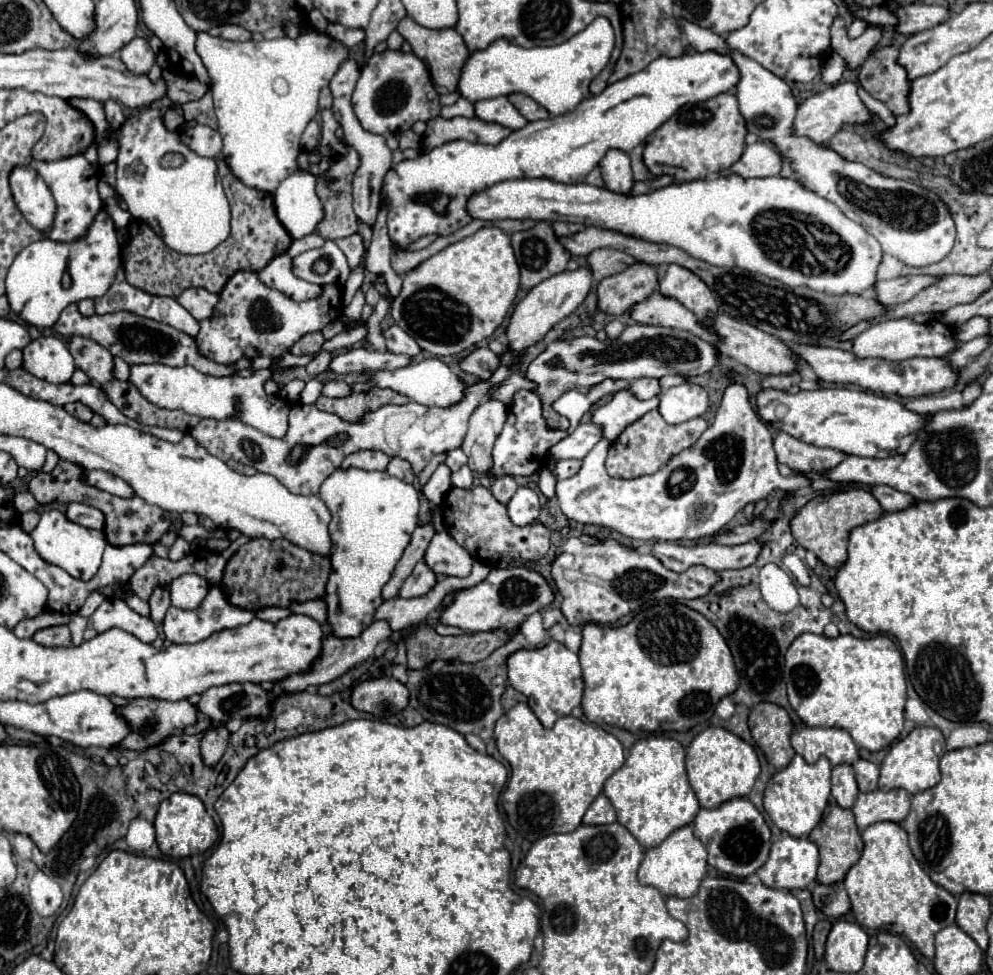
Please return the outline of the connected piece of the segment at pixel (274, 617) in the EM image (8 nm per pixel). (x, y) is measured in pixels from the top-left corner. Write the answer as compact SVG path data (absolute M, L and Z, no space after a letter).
M271 606L271 608L263 608L263 610L257 610L255 612L255 616L259 618L259 620L265 620L265 622L279 622L279 620L283 620L283 618L287 618L287 616L291 616L293 612L289 610L289 608L275 608L275 606Z

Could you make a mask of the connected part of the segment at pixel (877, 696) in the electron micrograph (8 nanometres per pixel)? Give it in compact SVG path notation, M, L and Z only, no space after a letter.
M801 634L789 646L785 654L785 674L789 704L797 716L809 728L843 728L851 734L859 748L869 752L879 752L893 744L903 730L903 714L907 700L907 682L903 656L897 644L889 636L873 638L853 638L849 634L837 638L825 638L819 634Z

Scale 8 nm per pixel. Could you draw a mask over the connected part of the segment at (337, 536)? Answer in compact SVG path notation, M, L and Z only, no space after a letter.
M337 468L323 482L317 496L333 516L329 524L333 572L325 594L327 622L335 636L355 638L373 622L373 612L383 602L381 588L387 584L387 578L391 578L395 564L417 528L417 490L387 472Z

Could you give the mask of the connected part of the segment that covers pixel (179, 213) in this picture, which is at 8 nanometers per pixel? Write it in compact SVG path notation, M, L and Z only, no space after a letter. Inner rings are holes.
M145 108L133 114L115 138L119 140L115 188L133 218L147 222L171 250L181 254L207 254L229 236L231 210L217 176L217 162L187 148L179 132L163 126L159 110ZM167 152L183 154L185 162L179 168L163 168L159 160Z

